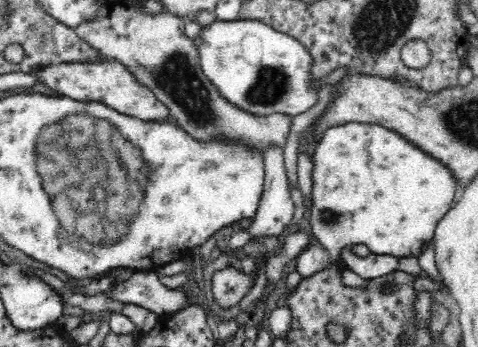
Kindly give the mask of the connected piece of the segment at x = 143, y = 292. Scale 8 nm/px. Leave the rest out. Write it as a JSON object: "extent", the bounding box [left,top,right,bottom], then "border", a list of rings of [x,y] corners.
{"extent":[104,271,194,318],"border":[[[137,271],[130,279],[113,284],[104,294],[113,301],[146,307],[160,318],[194,305],[185,292],[161,284],[154,271]]]}

